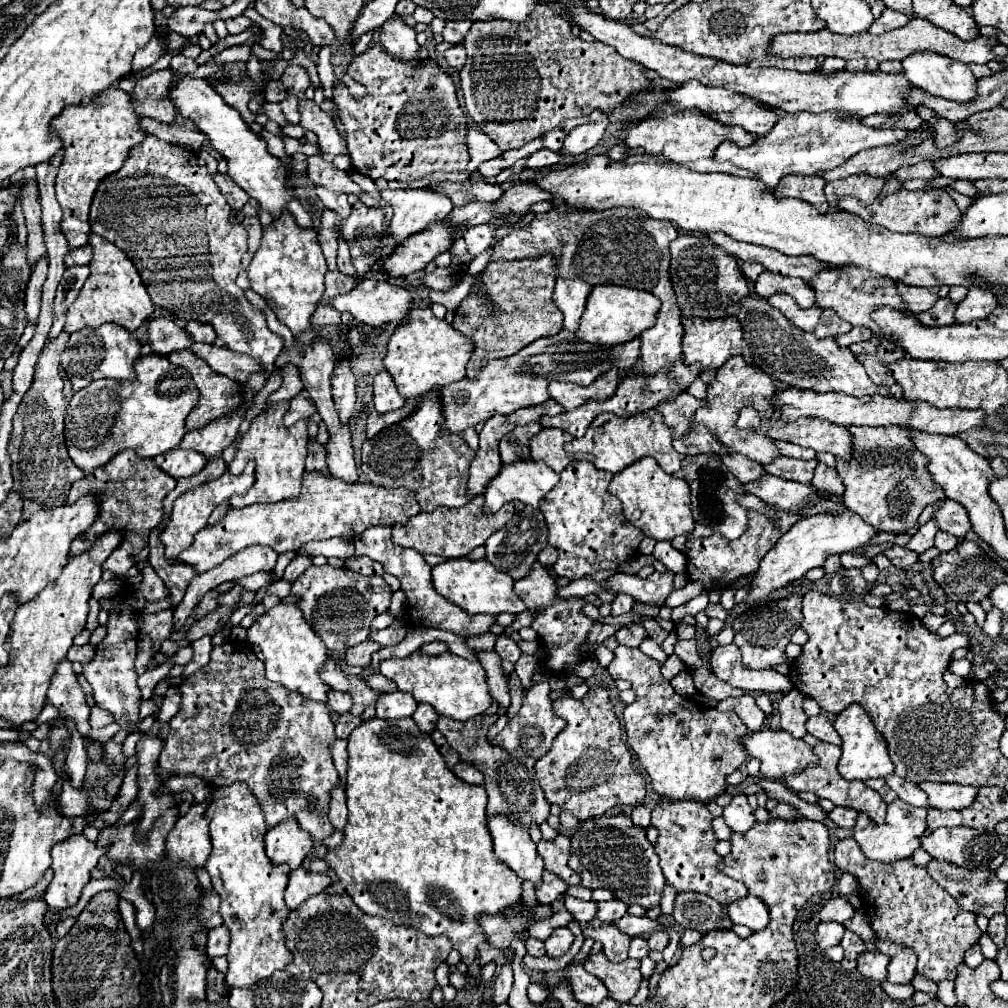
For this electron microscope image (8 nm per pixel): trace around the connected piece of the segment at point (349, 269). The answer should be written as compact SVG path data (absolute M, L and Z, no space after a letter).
M338 237L338 269L346 271L346 273L354 275L358 281L362 281L362 277L358 277L358 275L356 275L356 271L354 271L352 263L350 263L350 251L348 251L348 243L346 243L342 237Z

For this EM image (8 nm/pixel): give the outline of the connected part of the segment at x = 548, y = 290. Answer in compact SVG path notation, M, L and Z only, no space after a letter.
M546 255L544 259L520 259L512 263L498 259L488 263L482 279L488 287L488 297L494 303L500 303L500 315L492 315L492 311L480 307L480 299L476 299L476 295L468 295L456 309L452 323L456 331L474 343L474 351L468 361L468 379L474 379L476 371L480 371L480 367L484 367L488 361L496 357L510 357L532 341L540 337L552 337L562 329L560 309L556 309L552 303L552 291L556 283L552 267L552 255Z

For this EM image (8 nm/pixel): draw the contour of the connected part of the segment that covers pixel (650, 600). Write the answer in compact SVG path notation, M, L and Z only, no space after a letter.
M654 571L648 579L640 579L638 575L614 573L610 577L610 587L614 593L628 593L636 601L664 607L668 595L674 591L674 575Z

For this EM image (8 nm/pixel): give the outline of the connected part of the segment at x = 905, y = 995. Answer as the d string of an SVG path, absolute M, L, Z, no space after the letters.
M884 981L882 983L882 989L884 989L884 993L888 993L896 1001L908 1001L914 995L912 983L908 983L908 985L892 985L892 983Z

